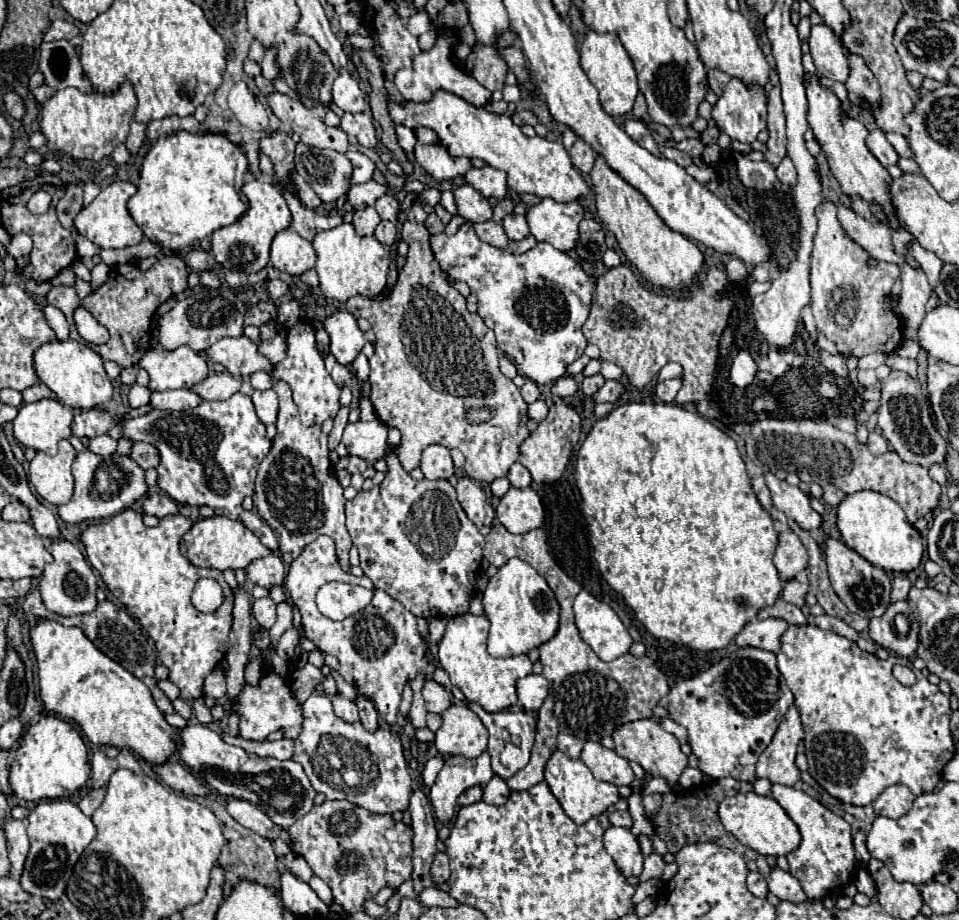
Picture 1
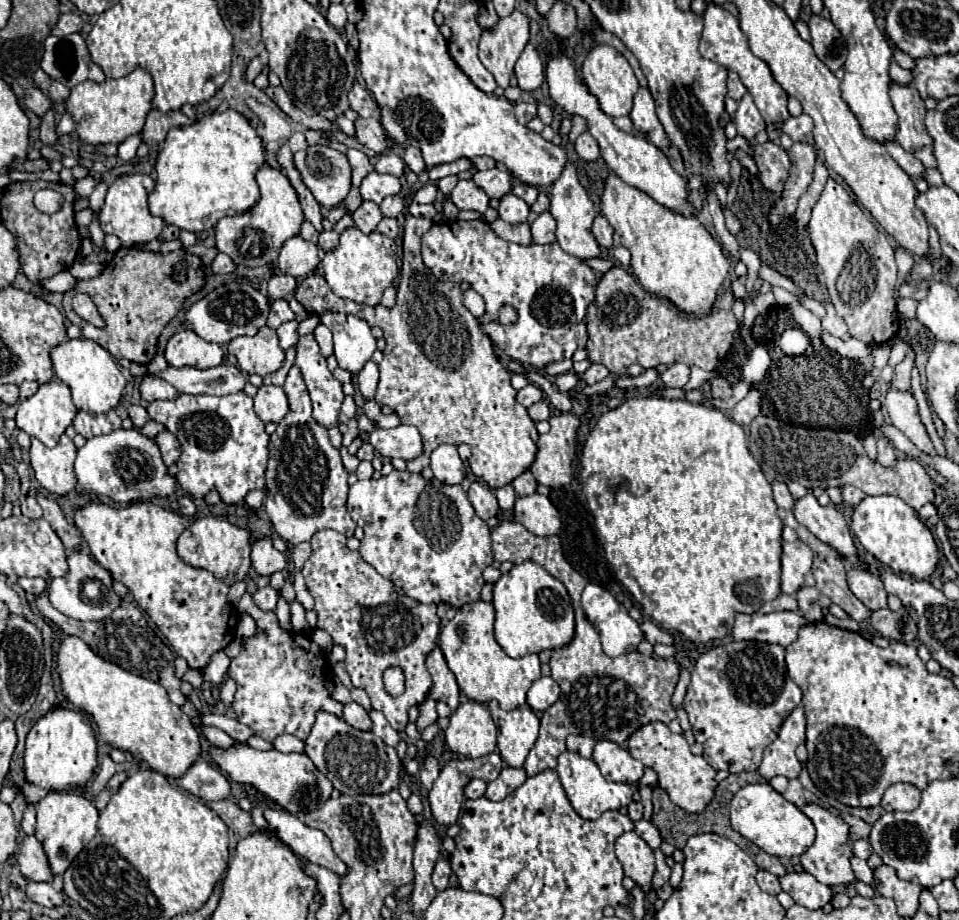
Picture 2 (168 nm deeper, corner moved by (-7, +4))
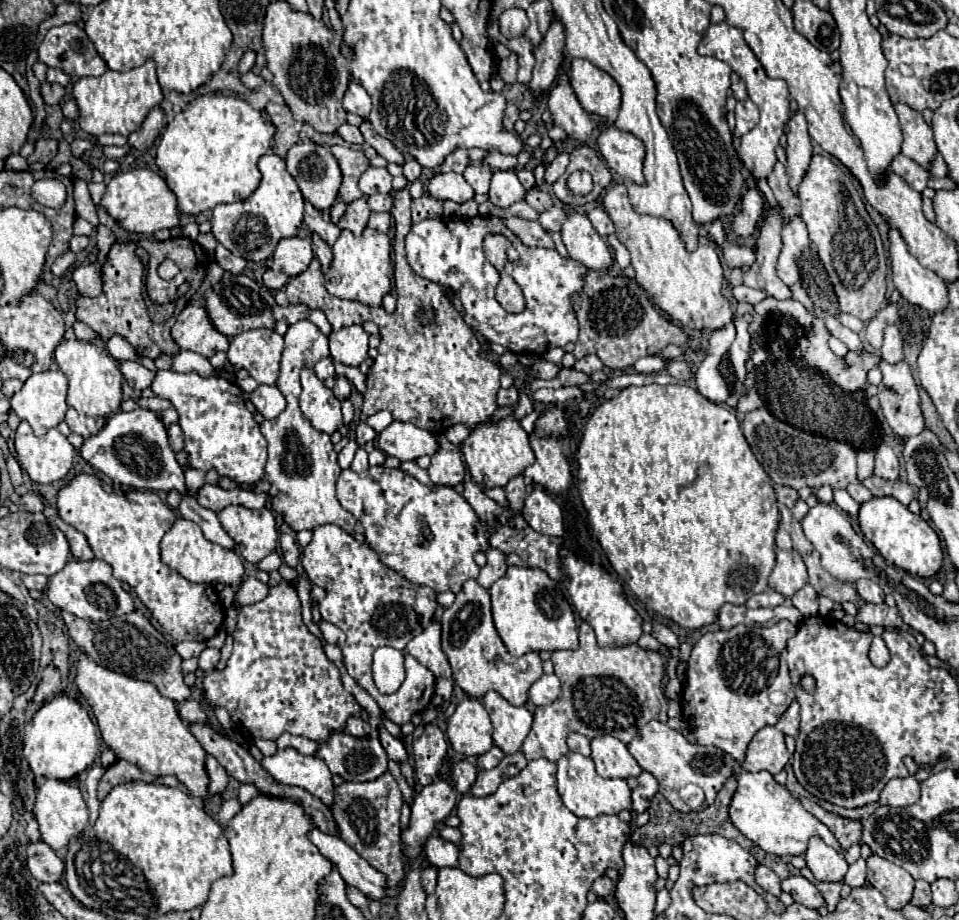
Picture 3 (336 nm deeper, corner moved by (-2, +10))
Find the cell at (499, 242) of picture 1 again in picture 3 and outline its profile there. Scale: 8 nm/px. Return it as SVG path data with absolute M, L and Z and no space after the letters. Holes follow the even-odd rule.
M504 218L504 224L526 244L526 246L542 246L542 248L554 248L552 236L542 230L538 222L530 222L524 218Z

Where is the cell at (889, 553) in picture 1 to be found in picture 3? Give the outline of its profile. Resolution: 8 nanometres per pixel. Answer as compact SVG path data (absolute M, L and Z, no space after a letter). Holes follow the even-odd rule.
M884 496L884 498L872 498L870 502L860 506L860 530L862 534L878 548L878 552L884 556L884 560L896 568L906 570L912 576L930 578L942 568L942 544L938 534L930 528L926 520L920 518L920 514L912 514L904 504L900 504L896 498Z

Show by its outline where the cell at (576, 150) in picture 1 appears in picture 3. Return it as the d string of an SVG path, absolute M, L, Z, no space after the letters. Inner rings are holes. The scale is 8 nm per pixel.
M560 64L560 74L548 96L548 110L552 112L554 126L560 126L568 134L568 138L584 144L594 130L594 122L580 106L572 86L568 84L568 78L570 76L566 72L566 66Z

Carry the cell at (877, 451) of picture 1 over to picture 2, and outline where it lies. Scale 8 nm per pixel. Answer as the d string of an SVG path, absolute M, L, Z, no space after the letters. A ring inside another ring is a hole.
M887 438L877 440L877 462L883 466L893 466L897 460L897 450Z

